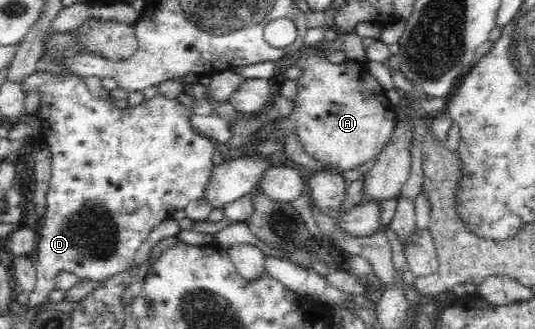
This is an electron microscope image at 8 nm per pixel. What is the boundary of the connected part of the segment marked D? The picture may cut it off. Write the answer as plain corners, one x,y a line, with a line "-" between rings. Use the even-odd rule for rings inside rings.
34,71
29,74
18,85
24,94
30,91
40,90
41,98
40,105
35,113
40,120
39,133
41,137
45,137
47,142
47,149
51,153
51,176
49,180
49,188
46,193
47,207
44,206
45,219
41,223
37,236
39,237
37,249
34,252
33,259
36,265
36,285
30,293
29,301
26,307
28,309
39,309
49,302
49,295
56,289
55,279
59,273
63,271
73,273
79,277
79,280
89,281
102,281
125,273
129,267
134,263
136,252
140,249
141,245
146,241
149,233
153,228
164,220
172,218
176,211
182,210
187,207
190,201
197,201
204,199
205,187
211,177
213,171
213,162
211,157
217,149
210,138
203,136
196,132
190,124
190,117
193,115
193,108
184,106
177,100
177,98
167,98
164,95
157,94
153,99
143,99
139,105
127,108
117,108
112,103
114,99
109,97
108,100
95,98
87,86
83,77
72,75
61,75
61,77
54,77
50,73
42,73
42,71

